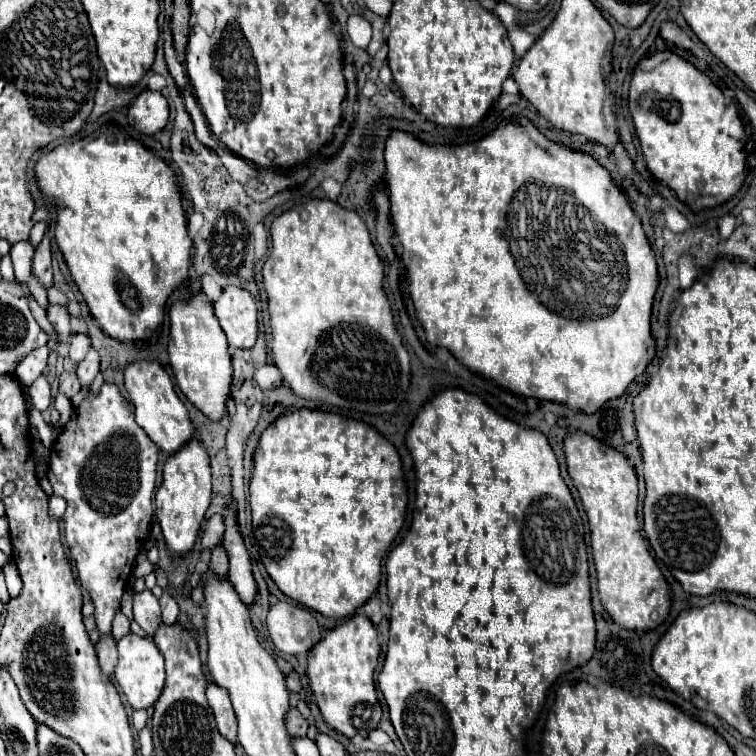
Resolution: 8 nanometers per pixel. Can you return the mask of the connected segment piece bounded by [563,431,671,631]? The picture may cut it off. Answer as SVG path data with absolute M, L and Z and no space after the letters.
M575 431L575 435L567 435L563 449L567 457L567 471L581 495L581 503L589 519L593 561L597 569L597 589L599 589L599 599L603 607L621 627L627 627L633 631L655 629L669 615L671 593L665 577L661 575L639 531L639 523L637 523L637 491L639 489L637 489L637 475L631 461L623 453L615 451L613 447L599 443L599 439L591 439L591 435L583 435L583 431Z

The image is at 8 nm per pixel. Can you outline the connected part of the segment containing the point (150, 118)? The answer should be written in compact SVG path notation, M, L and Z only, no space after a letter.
M145 89L129 105L127 119L137 131L153 135L161 131L169 119L167 99L161 95L161 91Z

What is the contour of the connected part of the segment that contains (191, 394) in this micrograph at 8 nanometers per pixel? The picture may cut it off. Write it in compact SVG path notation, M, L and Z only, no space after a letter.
M195 293L189 299L179 299L169 309L169 361L177 385L187 399L201 409L209 419L219 421L225 413L225 401L231 385L231 357L227 339L213 313L213 303L205 293Z

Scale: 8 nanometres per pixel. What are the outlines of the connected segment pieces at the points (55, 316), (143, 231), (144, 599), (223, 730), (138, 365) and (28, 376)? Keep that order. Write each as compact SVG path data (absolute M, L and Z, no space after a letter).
M49 305L49 309L47 309L47 319L49 319L51 325L55 327L59 343L67 343L67 341L71 339L71 335L73 335L67 309L61 307L61 305Z
M109 125L103 133L91 133L75 143L65 143L59 145L55 149L51 149L49 153L43 153L37 163L35 163L35 183L37 189L41 191L41 195L45 199L51 201L55 213L57 213L57 225L55 225L55 241L65 257L65 263L73 275L75 285L79 287L79 291L85 297L85 303L91 311L91 315L97 319L97 323L101 325L101 329L119 341L135 341L135 339L147 339L147 331L157 329L163 323L163 307L167 297L173 293L173 289L181 283L187 281L189 277L189 267L191 267L191 239L187 235L187 217L185 211L181 207L181 193L177 189L175 177L171 173L171 169L167 167L167 163L163 159L159 159L151 149L147 149L143 143L139 143L133 137L121 135L113 125Z
M149 589L135 593L133 595L133 615L135 615L135 621L145 629L145 633L153 635L155 629L161 625L159 599Z
M211 683L207 687L207 701L213 709L219 733L225 739L229 739L231 743L237 743L237 719L235 719L233 707L231 707L231 699L227 695L227 689Z
M137 359L123 367L123 383L131 405L135 407L135 419L145 429L145 433L165 451L175 453L187 439L193 437L193 423L187 415L183 401L179 399L173 381L159 361Z
M39 347L29 357L25 357L23 363L19 363L15 375L19 375L21 383L29 387L43 373L45 367L47 367L47 347Z

